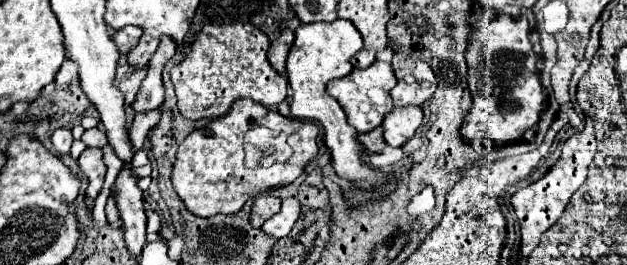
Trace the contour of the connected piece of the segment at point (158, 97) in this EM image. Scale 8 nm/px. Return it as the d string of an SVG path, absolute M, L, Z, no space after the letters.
M164 37L160 41L158 51L154 53L152 61L148 63L148 75L142 81L142 87L136 95L136 101L132 103L132 109L136 113L146 113L152 109L158 109L164 103L164 87L162 87L162 69L168 59L172 59L176 53L176 45Z

